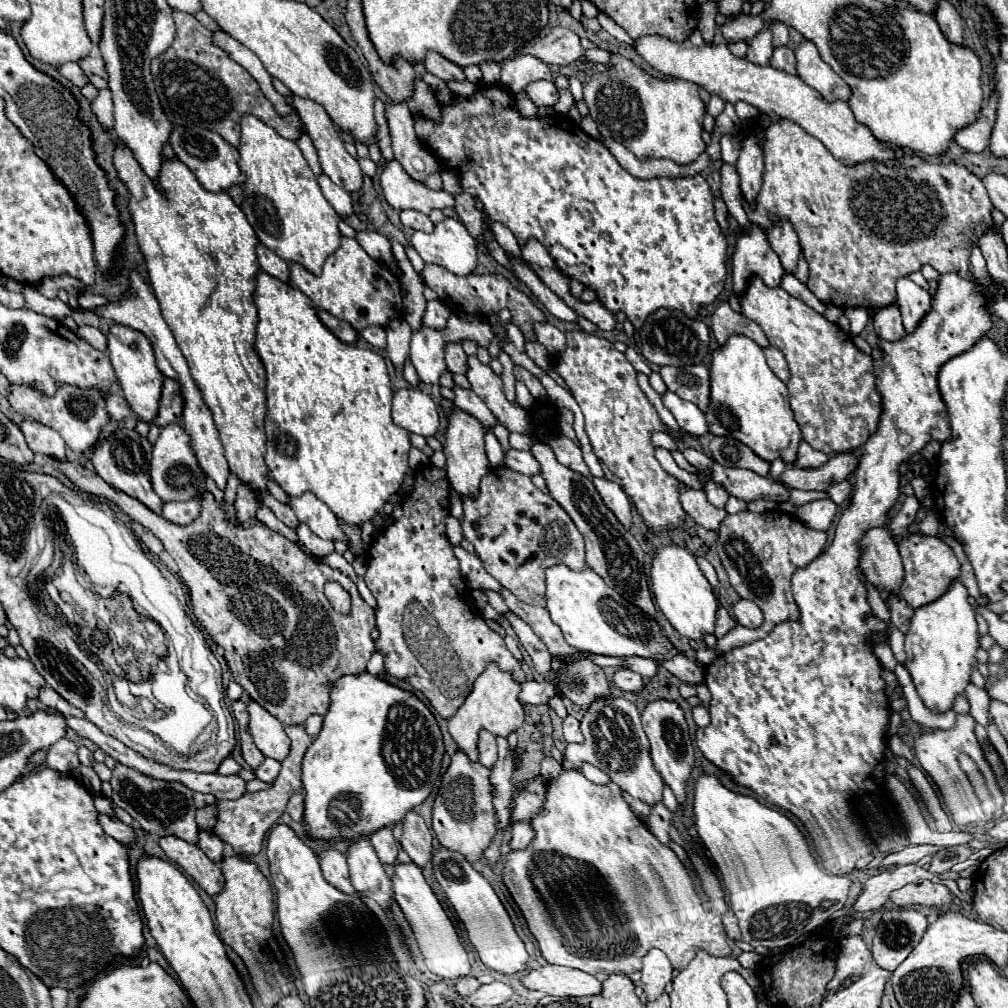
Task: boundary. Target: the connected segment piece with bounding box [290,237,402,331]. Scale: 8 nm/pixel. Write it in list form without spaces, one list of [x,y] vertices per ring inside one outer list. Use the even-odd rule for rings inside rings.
[[[350,237],[340,239],[340,247],[324,263],[322,275],[310,273],[300,263],[290,263],[290,285],[308,295],[316,307],[348,321],[356,331],[370,325],[386,327],[402,313],[402,289],[396,275],[382,263],[376,263],[376,259]]]

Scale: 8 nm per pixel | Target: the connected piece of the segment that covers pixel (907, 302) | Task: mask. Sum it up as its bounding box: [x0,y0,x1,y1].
[896,277,930,333]

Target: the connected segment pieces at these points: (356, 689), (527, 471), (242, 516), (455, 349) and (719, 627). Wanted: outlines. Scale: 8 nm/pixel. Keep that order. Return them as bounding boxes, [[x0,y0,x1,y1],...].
[[302,671,444,839],[504,449,540,477],[234,485,260,523],[446,343,468,375],[714,607,736,639]]

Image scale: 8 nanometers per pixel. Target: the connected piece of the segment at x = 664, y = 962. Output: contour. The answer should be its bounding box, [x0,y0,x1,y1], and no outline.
[642,949,672,999]

